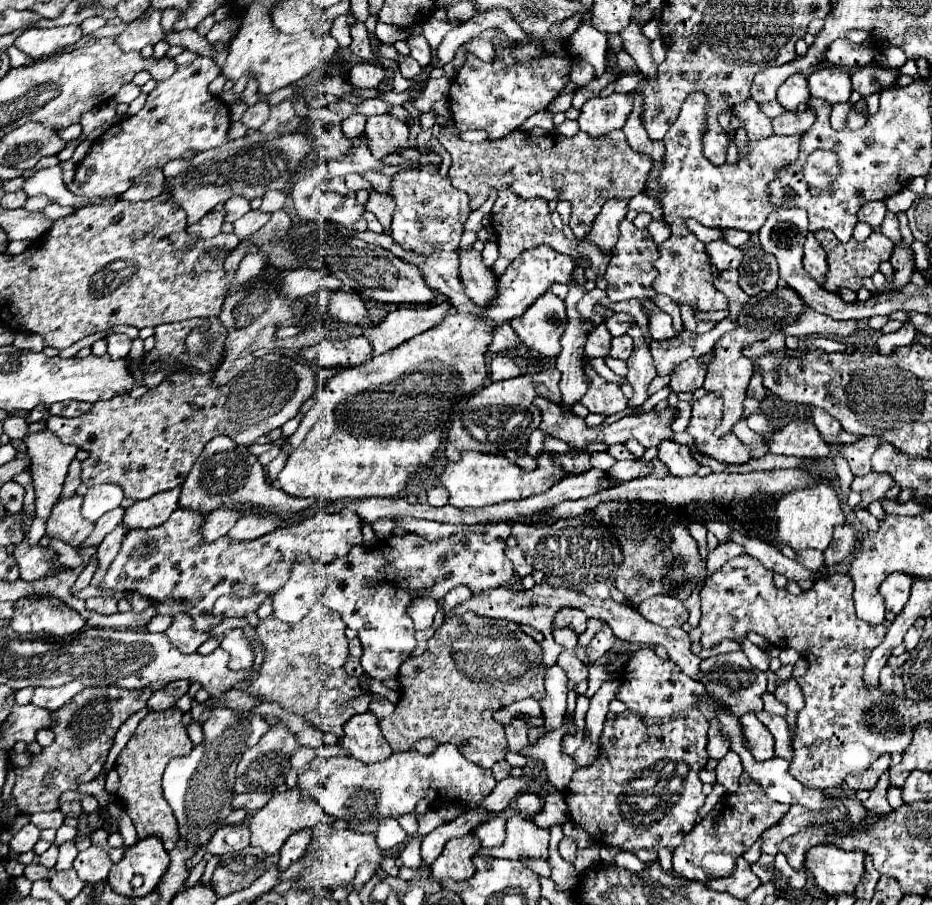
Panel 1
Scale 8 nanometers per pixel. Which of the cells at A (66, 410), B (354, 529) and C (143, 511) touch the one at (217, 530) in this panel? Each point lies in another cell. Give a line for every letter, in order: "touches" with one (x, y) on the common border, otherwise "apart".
A: apart
B: touches (203, 538)
C: apart

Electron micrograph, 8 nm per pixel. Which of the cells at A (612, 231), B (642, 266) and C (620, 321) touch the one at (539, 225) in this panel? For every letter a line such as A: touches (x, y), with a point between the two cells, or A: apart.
A: touches (596, 245)
B: touches (607, 266)
C: apart

